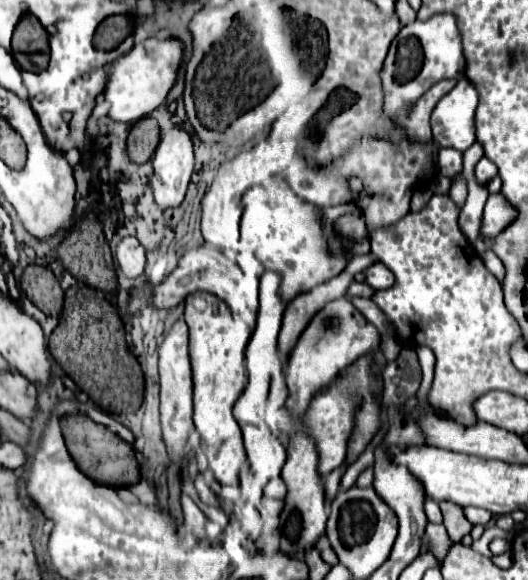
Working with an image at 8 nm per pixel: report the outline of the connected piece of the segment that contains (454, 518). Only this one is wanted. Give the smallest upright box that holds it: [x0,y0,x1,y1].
[441,502,471,542]

